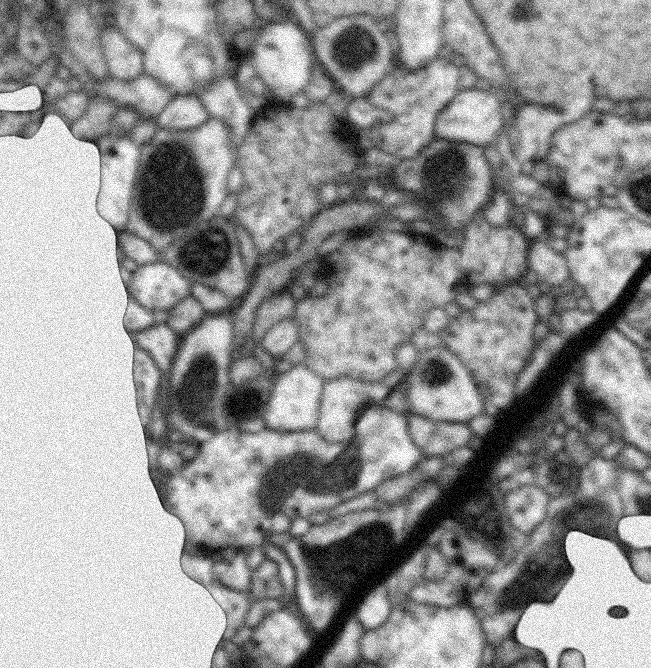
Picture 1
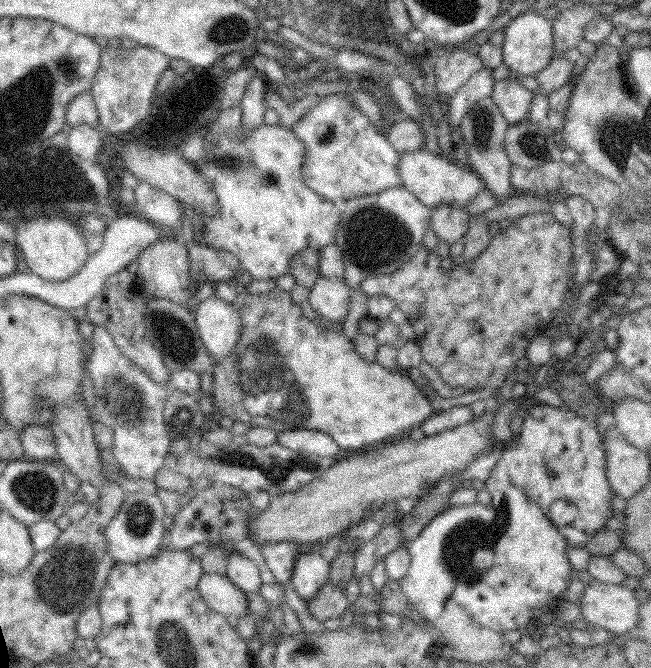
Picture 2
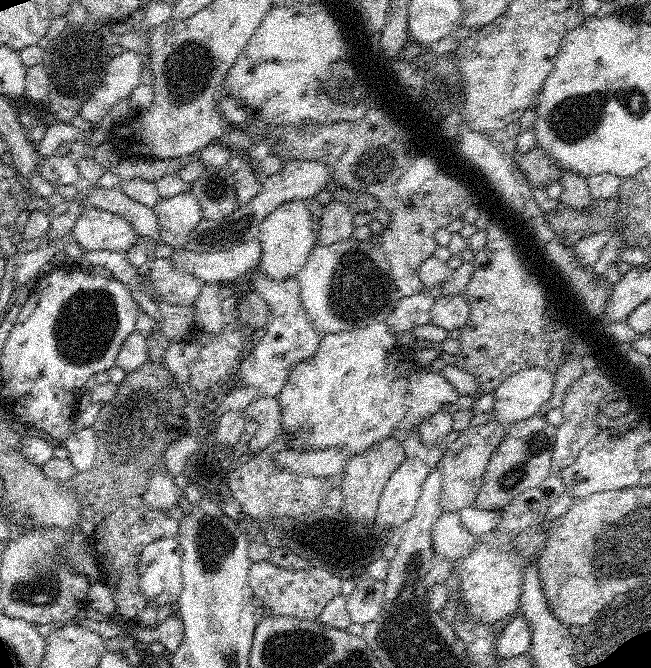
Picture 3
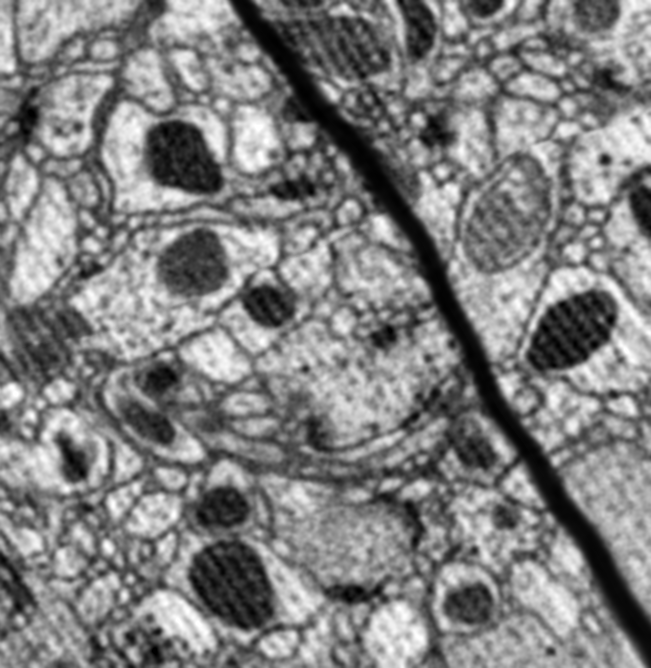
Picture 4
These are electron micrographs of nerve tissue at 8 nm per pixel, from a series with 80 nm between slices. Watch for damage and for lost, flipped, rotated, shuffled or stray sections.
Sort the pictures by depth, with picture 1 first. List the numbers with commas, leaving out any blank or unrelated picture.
1, 4, 2, 3

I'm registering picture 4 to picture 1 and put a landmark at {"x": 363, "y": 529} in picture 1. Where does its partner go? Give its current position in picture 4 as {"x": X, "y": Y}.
{"x": 189, "y": 181}

